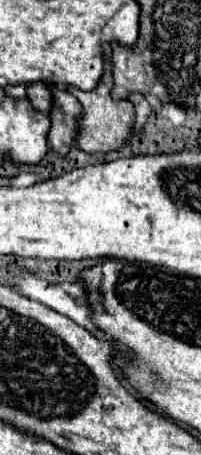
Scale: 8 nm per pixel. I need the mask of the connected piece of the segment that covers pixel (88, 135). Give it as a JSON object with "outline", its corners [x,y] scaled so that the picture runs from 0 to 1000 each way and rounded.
{"outline":[[[537,125],[517,130],[517,165],[507,165],[498,182],[478,187],[478,196],[458,196],[458,200],[398,200],[388,191],[338,191],[338,200],[408,231],[408,248],[388,257],[378,314],[428,336],[488,336],[488,332],[537,336],[557,327],[587,327],[587,323],[617,319],[617,310],[657,292],[657,275],[667,275],[667,231],[637,218],[567,222],[547,213],[547,196],[557,196],[557,138],[547,138]]]}

